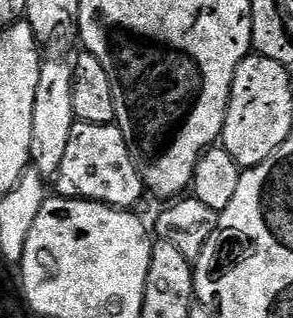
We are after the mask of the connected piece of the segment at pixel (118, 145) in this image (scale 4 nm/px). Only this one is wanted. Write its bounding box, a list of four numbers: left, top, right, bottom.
[56,123,144,210]

